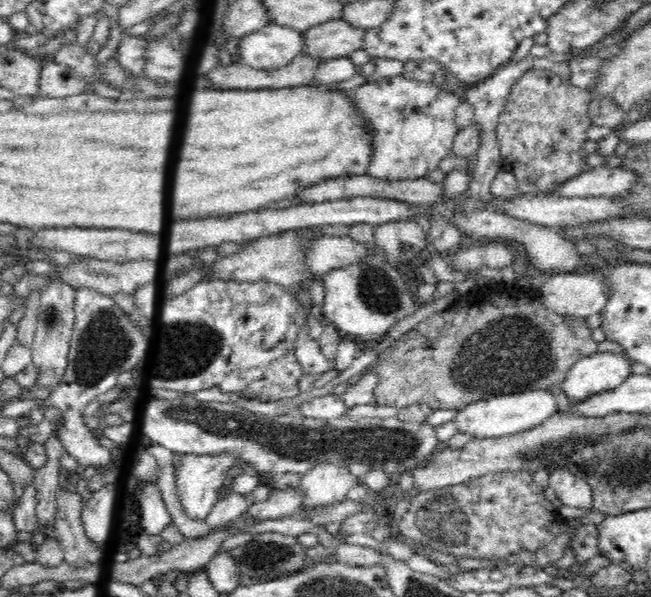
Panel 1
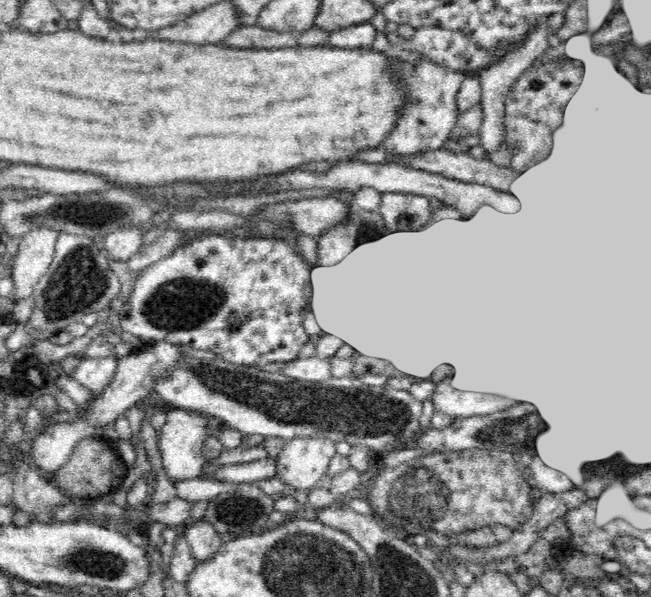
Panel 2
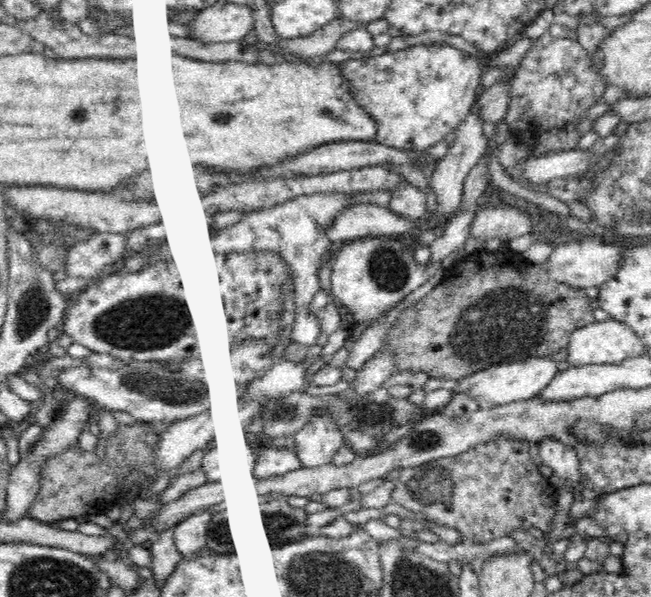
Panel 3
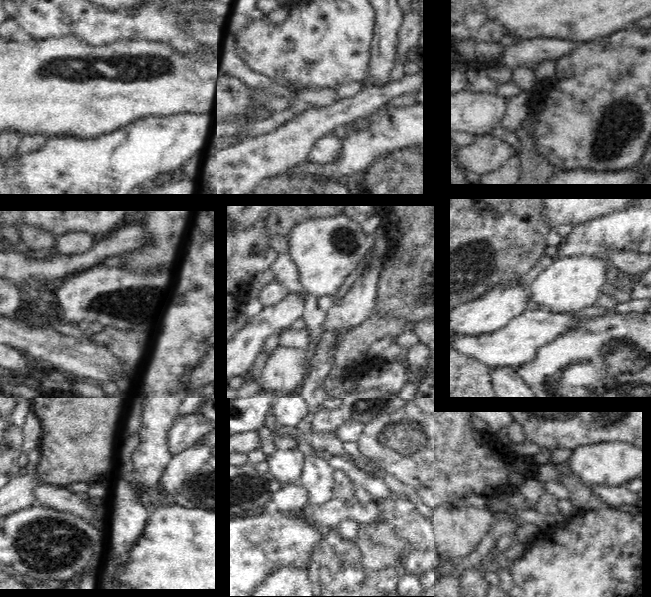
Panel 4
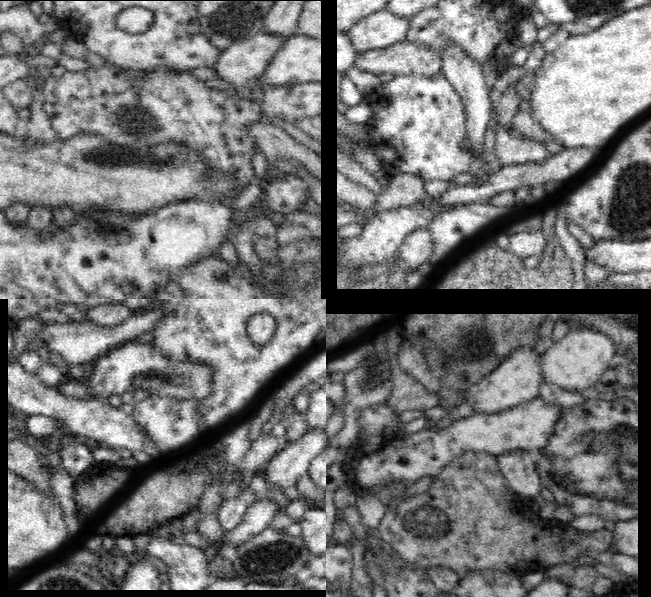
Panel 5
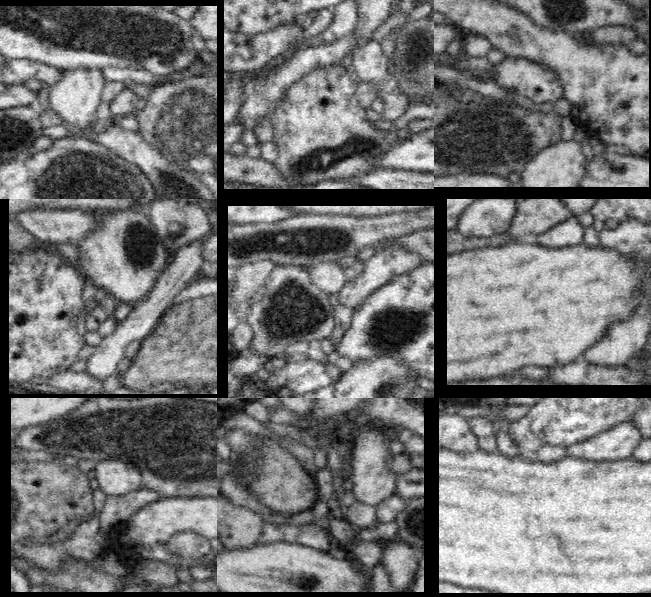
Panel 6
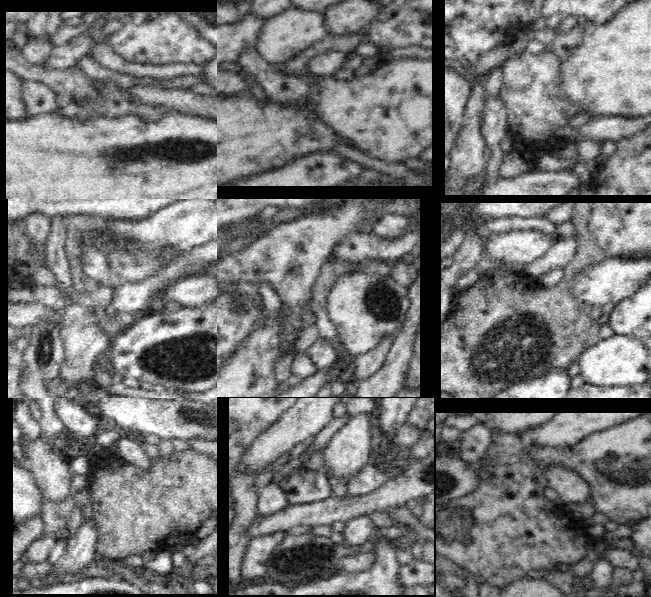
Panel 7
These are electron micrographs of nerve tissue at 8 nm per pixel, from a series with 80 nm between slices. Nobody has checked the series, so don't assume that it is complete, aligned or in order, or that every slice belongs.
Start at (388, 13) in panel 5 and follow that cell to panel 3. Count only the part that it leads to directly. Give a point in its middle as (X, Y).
(369, 2)

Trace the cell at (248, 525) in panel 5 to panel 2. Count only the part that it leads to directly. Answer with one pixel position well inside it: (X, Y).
(204, 539)

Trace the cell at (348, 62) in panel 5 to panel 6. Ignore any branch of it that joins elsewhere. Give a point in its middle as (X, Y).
(491, 215)

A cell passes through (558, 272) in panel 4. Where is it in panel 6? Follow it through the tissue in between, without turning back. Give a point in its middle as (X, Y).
(557, 170)

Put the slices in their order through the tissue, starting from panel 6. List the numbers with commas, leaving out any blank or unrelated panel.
6, 2, 1, 3, 7, 4, 5

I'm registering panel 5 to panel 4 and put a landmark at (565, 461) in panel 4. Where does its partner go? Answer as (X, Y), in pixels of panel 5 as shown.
(602, 537)

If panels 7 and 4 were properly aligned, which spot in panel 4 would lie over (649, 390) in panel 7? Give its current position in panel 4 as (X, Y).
(598, 316)

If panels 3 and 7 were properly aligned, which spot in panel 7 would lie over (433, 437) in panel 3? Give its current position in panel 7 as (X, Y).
(447, 477)

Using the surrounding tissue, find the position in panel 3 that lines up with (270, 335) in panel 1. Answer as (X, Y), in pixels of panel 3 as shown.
(271, 303)

